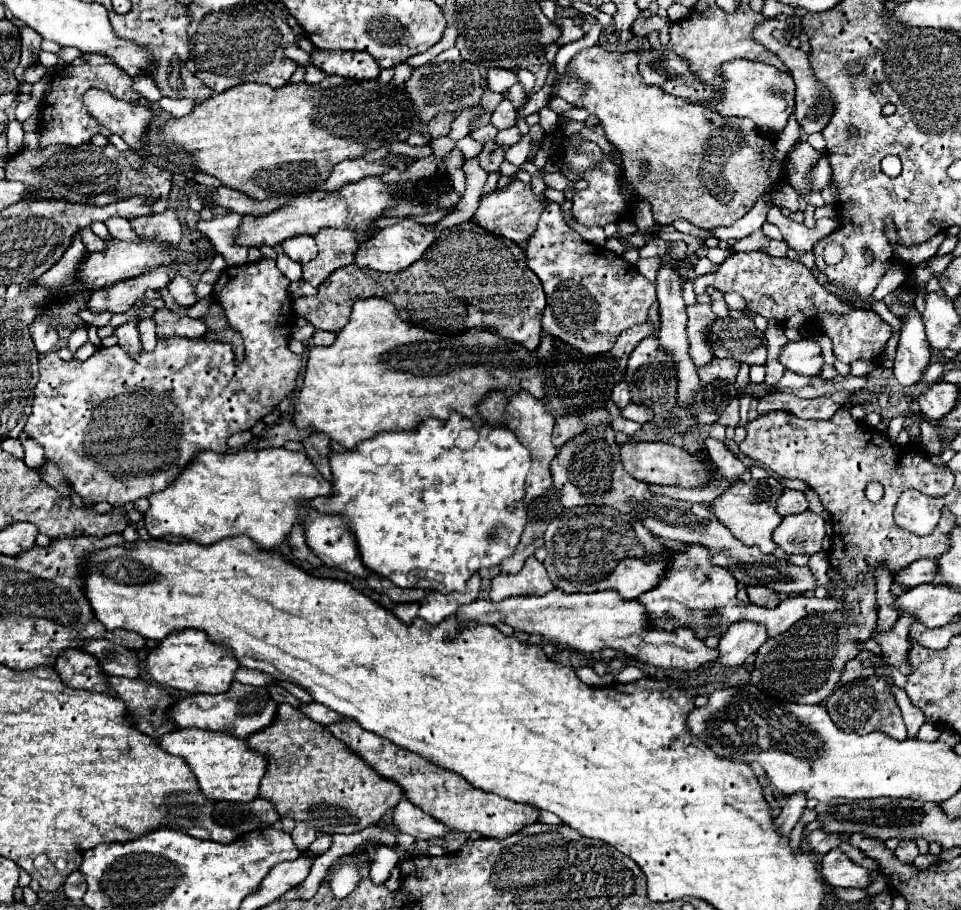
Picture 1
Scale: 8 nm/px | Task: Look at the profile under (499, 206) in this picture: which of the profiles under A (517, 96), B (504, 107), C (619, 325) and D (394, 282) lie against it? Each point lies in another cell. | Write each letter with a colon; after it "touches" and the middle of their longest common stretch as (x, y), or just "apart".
A: apart
B: apart
C: touches (537, 223)
D: touches (496, 232)

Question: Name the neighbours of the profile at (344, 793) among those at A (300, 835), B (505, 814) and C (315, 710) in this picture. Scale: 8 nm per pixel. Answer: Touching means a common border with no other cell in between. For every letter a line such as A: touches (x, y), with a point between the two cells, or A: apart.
A: touches (309, 823)
B: touches (366, 761)
C: touches (311, 718)

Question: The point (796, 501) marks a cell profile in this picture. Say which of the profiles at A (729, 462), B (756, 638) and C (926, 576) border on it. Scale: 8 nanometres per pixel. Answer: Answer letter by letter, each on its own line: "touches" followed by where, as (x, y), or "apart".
A: apart
B: apart
C: apart

